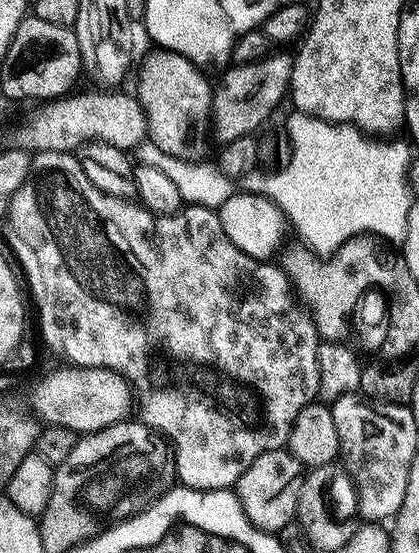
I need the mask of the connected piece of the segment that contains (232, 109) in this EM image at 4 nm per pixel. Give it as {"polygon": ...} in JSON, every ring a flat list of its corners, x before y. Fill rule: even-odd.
{"polygon":[[275,53,267,54,266,58,258,59,254,63,239,63,230,65,221,72,222,80,216,83,213,88,214,100,210,106,210,126,212,135,218,138,219,144,227,143,228,141,236,141,236,137,244,137,245,135,254,135,257,132,257,127,273,113,278,107,278,102,281,99,287,98,290,89,290,74,294,68,294,60,288,54,274,55]]}

